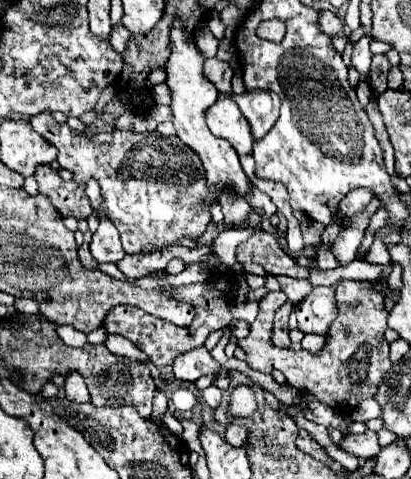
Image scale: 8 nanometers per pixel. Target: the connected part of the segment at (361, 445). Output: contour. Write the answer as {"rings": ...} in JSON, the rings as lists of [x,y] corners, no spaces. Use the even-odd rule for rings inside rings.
{"rings":[[[365,430],[363,434],[355,436],[355,434],[349,434],[343,438],[341,442],[341,448],[355,454],[357,458],[369,458],[369,456],[377,456],[381,446],[379,446],[379,438],[377,438],[377,432],[373,430]]]}

